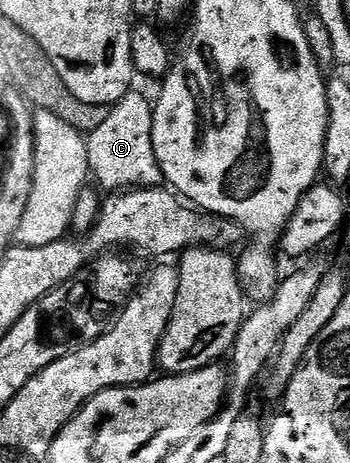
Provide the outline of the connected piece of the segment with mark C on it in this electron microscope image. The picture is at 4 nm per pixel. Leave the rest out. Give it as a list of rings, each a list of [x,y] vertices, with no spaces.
[[[129,91],[116,103],[106,121],[87,138],[87,161],[91,176],[114,193],[121,190],[157,187],[163,184],[161,166],[153,147],[153,104],[141,95]]]

